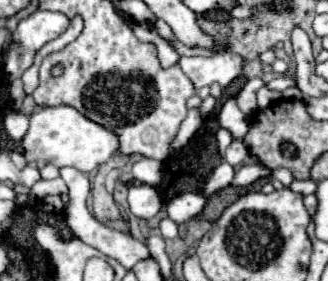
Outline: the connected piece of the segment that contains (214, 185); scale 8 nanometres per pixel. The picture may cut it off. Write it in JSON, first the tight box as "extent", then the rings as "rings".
{"extent":[202,160,234,196],"rings":[[[222,160],[222,164],[216,166],[216,168],[208,174],[202,194],[204,194],[204,196],[210,196],[210,194],[226,188],[226,186],[229,186],[230,182],[232,182],[232,178],[234,178],[234,168],[232,168],[226,160]]]}

